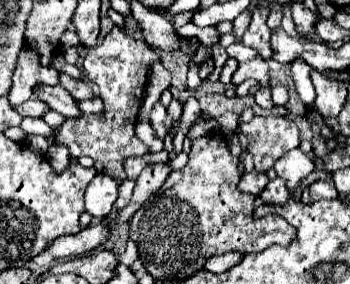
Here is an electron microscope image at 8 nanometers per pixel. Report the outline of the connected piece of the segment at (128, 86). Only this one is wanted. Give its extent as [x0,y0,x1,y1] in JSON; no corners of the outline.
[54,27,160,181]

